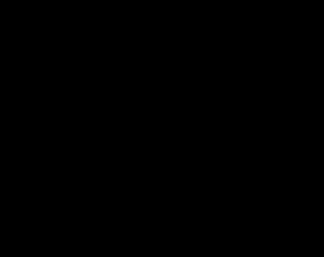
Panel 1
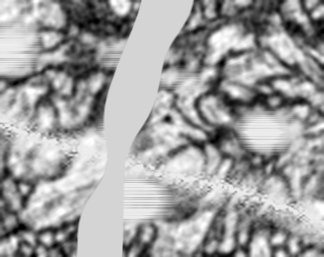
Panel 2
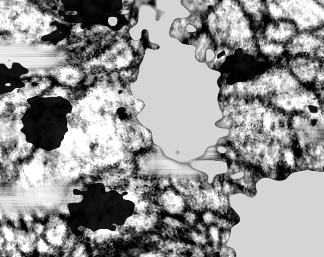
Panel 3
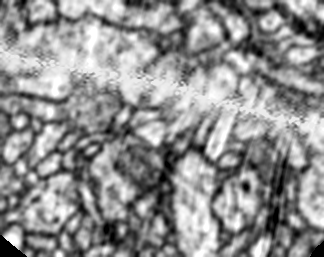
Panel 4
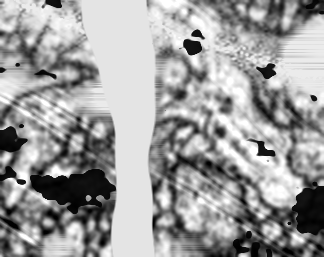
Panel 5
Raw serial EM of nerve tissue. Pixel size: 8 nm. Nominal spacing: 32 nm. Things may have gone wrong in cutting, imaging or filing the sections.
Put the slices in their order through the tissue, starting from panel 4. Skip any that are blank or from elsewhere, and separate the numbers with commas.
4, 2, 5, 3

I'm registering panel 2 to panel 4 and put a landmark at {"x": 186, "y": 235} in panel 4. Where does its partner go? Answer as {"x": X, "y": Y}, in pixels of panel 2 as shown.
{"x": 63, "y": 214}

